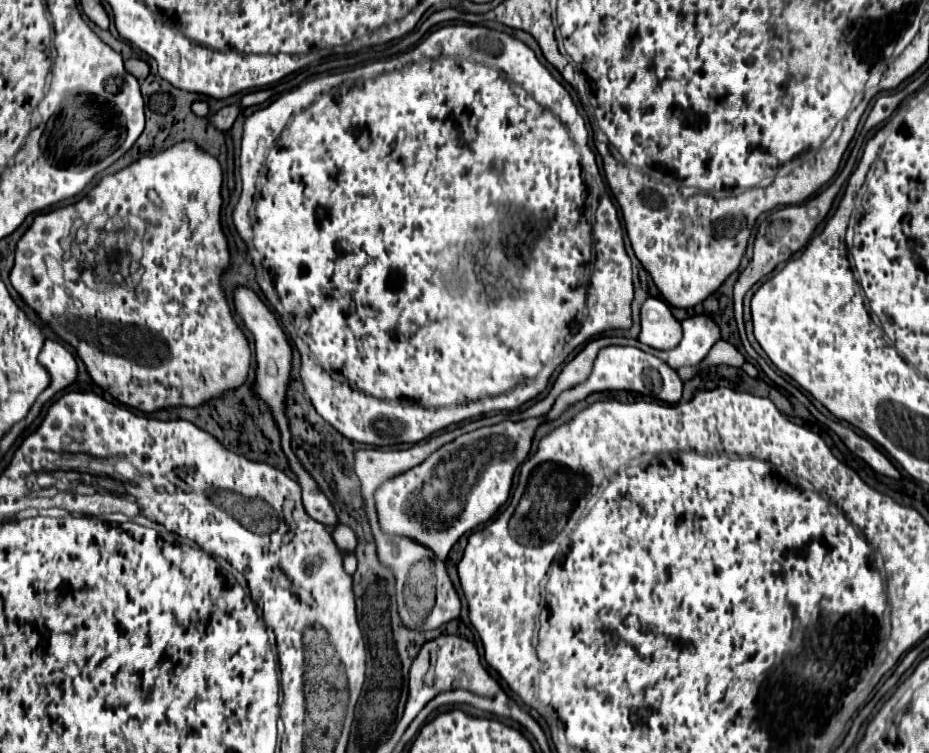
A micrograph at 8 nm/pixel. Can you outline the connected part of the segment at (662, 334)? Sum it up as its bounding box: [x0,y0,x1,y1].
[638,297,682,351]

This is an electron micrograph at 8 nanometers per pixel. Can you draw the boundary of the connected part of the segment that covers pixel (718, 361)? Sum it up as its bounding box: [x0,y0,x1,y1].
[700,341,744,367]

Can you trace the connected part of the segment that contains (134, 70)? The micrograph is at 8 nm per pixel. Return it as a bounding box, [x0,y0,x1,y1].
[126,59,150,83]

